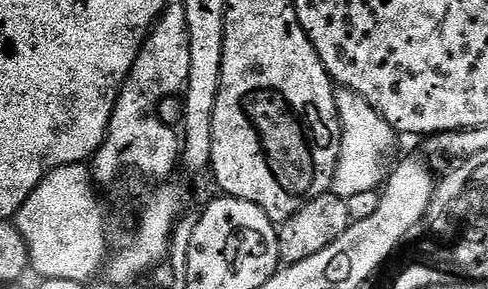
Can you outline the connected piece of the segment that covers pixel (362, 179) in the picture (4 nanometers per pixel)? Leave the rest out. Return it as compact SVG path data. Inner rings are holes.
M337 91L337 112L341 122L341 148L331 188L332 194L346 200L359 193L377 191L387 178L385 158L388 157L393 142L399 139L398 132L394 131L391 125L387 125L387 121L383 121L381 114L370 103L363 101L363 97L353 91Z

